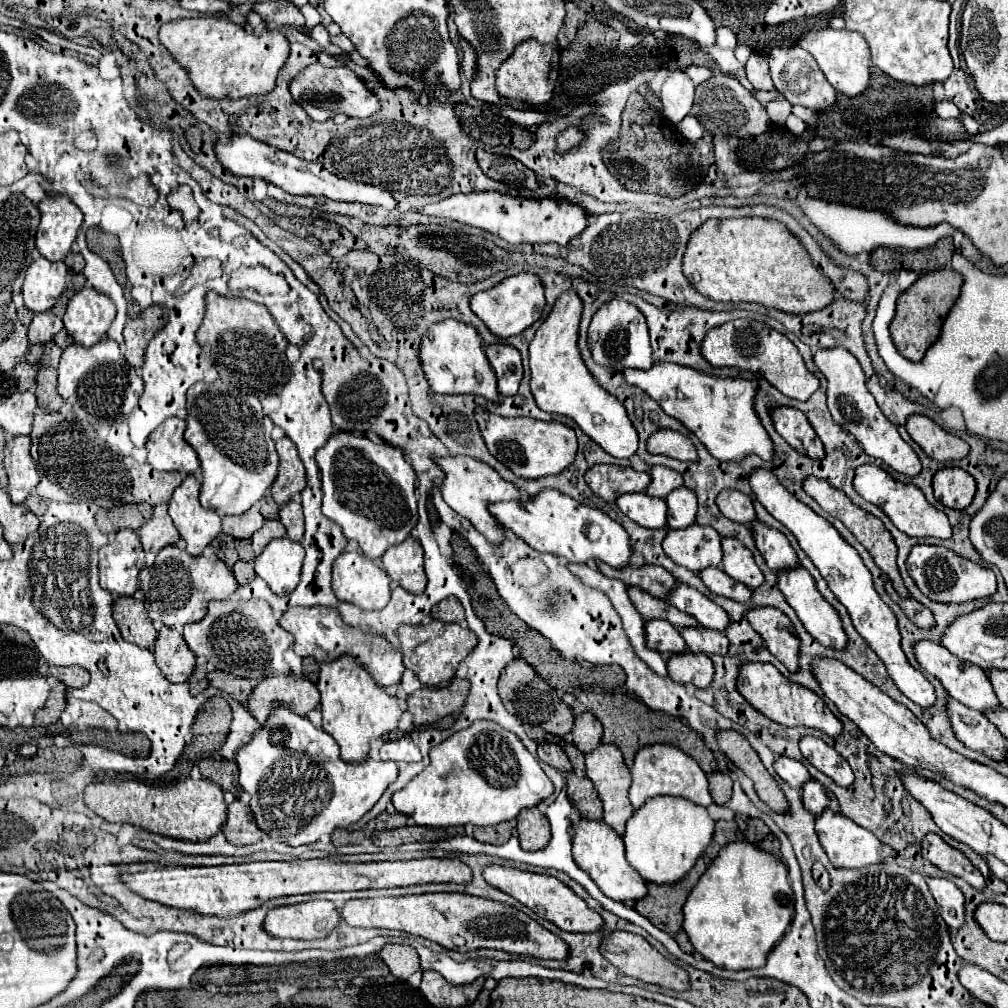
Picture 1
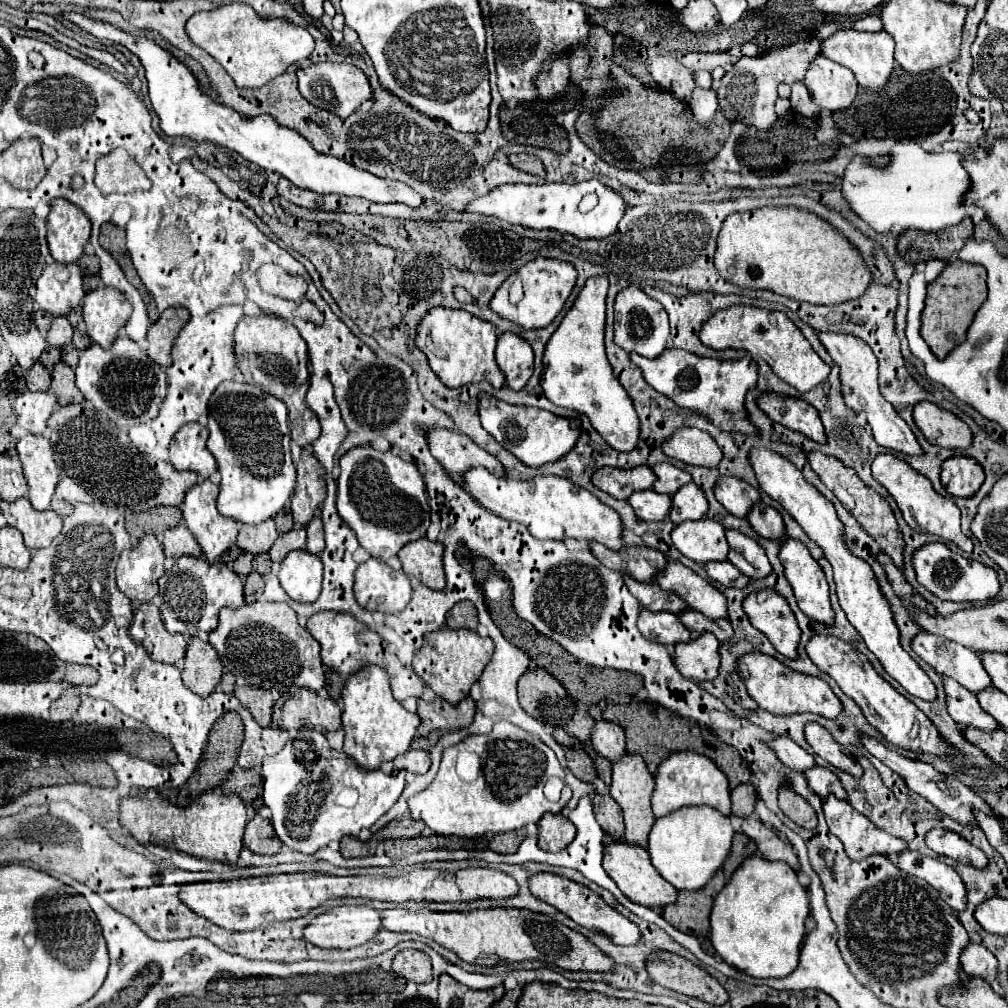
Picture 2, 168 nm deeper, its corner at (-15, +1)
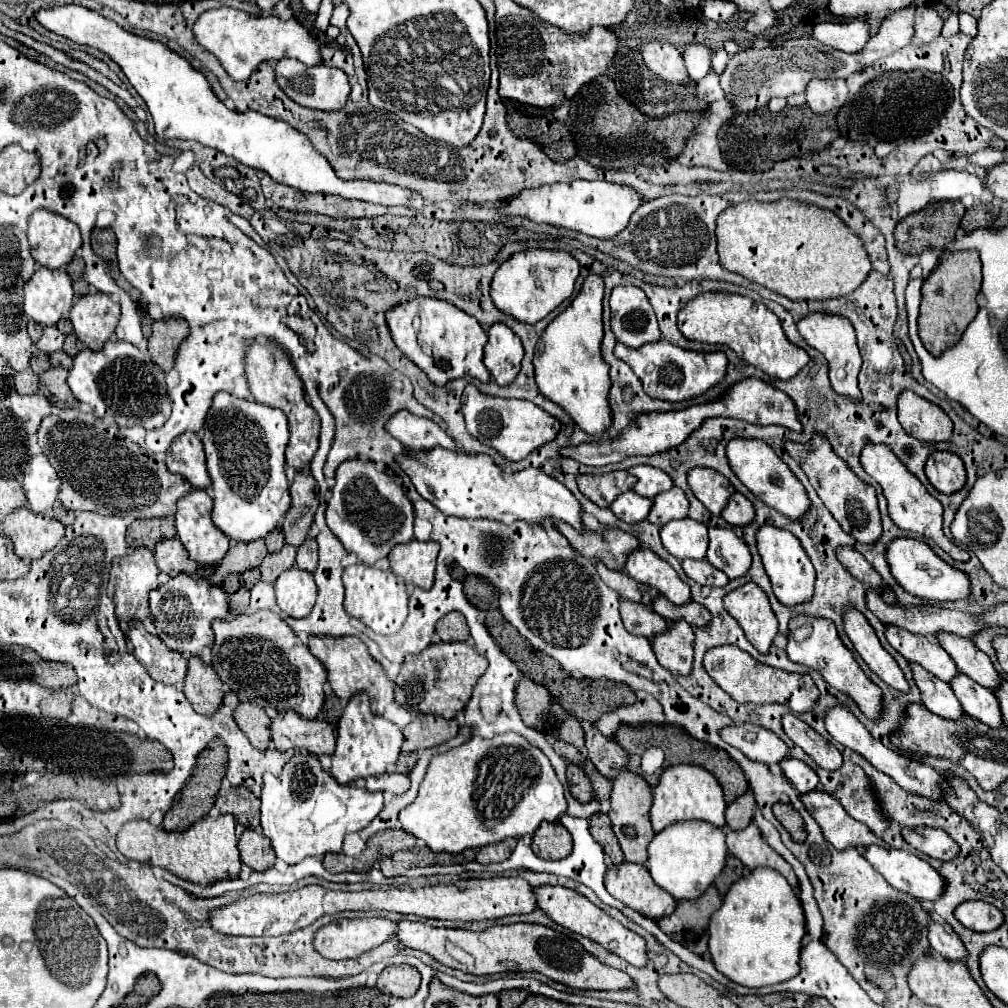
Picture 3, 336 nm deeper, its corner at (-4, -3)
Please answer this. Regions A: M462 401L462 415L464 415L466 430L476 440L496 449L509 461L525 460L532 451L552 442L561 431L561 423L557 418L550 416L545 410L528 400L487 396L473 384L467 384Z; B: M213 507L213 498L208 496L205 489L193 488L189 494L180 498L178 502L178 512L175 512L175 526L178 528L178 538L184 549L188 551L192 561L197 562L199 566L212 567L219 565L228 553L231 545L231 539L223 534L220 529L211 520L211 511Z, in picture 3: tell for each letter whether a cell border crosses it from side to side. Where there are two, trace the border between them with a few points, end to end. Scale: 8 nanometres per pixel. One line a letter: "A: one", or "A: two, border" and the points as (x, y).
A: one
B: one

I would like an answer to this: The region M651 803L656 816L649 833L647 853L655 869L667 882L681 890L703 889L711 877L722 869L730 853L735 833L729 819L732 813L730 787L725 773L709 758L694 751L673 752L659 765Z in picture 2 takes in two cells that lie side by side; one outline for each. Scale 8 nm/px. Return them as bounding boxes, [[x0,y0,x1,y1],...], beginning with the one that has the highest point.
[[651,751,732,818],[646,806,734,891]]

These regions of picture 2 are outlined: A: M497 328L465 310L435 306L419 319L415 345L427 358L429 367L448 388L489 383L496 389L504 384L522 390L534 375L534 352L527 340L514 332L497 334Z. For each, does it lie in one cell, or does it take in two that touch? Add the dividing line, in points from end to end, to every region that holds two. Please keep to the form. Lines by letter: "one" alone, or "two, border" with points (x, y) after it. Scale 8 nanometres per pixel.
A: two, border (498, 335), (494, 349), (494, 361), (502, 371), (505, 383)

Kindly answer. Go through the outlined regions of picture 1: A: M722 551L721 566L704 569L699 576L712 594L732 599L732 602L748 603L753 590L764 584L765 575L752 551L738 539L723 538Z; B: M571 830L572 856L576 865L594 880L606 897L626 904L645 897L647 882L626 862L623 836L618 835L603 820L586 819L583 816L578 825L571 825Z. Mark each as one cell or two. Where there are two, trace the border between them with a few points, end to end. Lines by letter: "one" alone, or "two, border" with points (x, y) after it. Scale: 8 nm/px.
A: two, border (719, 567), (736, 581), (742, 582), (753, 589)
B: one

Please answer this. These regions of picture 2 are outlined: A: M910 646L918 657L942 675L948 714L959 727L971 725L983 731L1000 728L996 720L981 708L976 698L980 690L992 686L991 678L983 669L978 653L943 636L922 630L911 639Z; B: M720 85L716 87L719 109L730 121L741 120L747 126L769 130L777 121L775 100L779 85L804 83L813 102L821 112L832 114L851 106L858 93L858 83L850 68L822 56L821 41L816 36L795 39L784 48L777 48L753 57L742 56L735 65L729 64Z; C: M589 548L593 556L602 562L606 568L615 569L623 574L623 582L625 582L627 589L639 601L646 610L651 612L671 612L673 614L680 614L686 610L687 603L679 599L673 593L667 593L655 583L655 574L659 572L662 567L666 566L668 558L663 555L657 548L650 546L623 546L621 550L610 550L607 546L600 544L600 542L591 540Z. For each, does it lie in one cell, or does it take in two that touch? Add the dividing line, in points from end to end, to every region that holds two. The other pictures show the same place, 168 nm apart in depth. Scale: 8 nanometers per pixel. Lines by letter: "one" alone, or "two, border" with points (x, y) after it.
A: two, border (942, 675), (946, 674), (953, 677), (975, 695)
B: two, border (821, 55), (819, 54), (813, 60), (805, 72), (804, 82)
C: two, border (623, 574), (626, 572), (640, 581), (654, 583)

